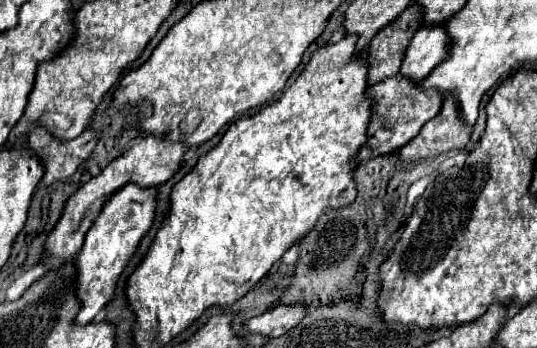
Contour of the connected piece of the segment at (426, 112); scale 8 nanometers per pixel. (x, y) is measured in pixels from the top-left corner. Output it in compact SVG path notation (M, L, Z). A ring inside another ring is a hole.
M393 75L393 77L387 77L379 83L375 83L371 89L369 89L369 95L375 99L375 105L373 105L373 117L371 117L371 123L369 123L369 129L367 129L367 143L361 147L359 155L355 157L357 163L361 161L369 161L377 155L385 155L385 153L391 153L391 151L399 151L403 145L407 145L419 131L421 127L433 119L435 115L439 115L441 111L441 103L443 103L443 97L439 97L439 93L435 93L435 89L427 89L427 93L423 93L423 89L419 89L419 81L407 81L407 77L399 77ZM379 127L389 127L393 131L393 137L387 139L387 141L379 141L375 137L375 131Z

